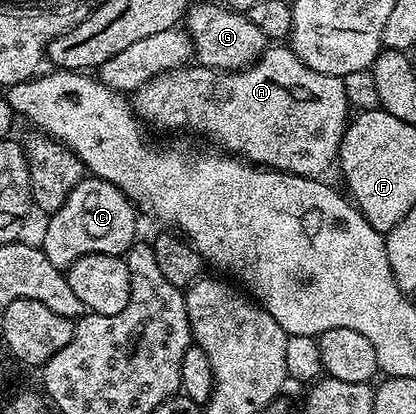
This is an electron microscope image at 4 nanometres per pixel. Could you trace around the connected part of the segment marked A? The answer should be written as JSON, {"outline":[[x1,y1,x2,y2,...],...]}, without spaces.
{"outline":[[269,46,265,48,262,55,249,68,242,68,239,72,216,72,212,68,205,68,203,66,192,67,185,66,164,72,161,76,156,76,150,82,146,82,140,88,137,88,134,93,135,115,149,125,151,125,150,123,157,124,158,127,169,128,172,132,180,132,183,128,188,132,197,132,198,135,205,136,208,140,213,140,216,143,213,145,217,149,223,150,225,153,239,159,246,160,249,164,254,164,261,168,271,168,273,172,289,172,295,176,320,178,325,175,323,172,331,164,333,167,337,163,340,154,340,143,350,119,348,99,346,98,346,90,344,89,344,82,341,77,318,74,318,70,310,70,310,66,306,66,306,62,299,60,292,52,291,47,288,46]]}

